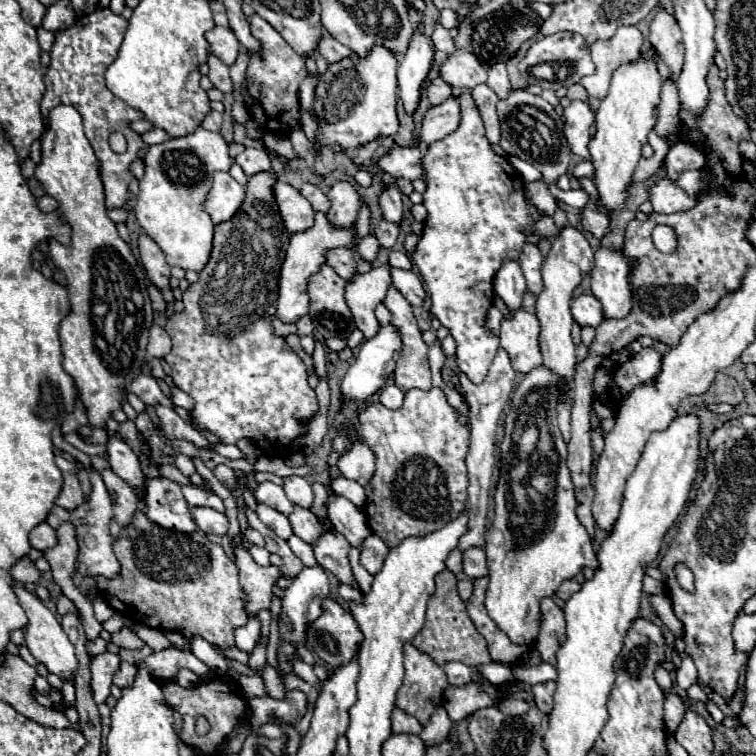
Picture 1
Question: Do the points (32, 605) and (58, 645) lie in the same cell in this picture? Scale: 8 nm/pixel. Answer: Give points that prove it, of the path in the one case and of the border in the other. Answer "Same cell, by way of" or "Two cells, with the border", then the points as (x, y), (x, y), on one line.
Same cell, by way of (53, 626)

